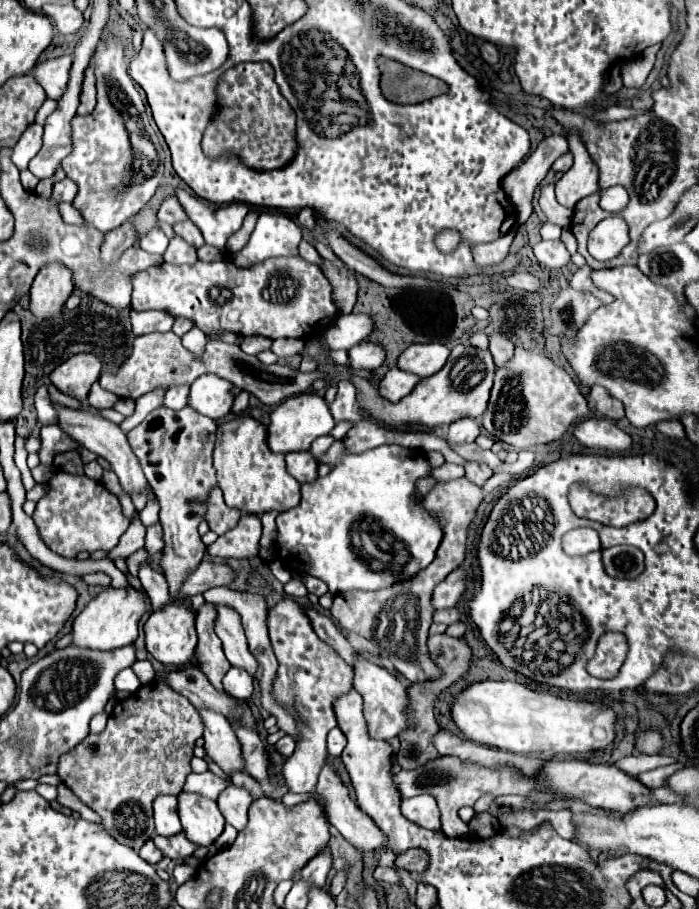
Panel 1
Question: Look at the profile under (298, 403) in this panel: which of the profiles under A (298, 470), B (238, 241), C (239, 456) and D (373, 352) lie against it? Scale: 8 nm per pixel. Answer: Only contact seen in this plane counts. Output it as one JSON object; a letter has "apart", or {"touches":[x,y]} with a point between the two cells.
{"A":{"touches":[296,451]},"B":"apart","C":{"touches":[269,446]},"D":"apart"}

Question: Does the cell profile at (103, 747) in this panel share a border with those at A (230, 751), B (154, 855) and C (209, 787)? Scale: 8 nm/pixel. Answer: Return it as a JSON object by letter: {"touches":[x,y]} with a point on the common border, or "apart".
{"A":{"touches":[201,721]},"B":{"touches":[144,843]},"C":{"touches":[185,780]}}

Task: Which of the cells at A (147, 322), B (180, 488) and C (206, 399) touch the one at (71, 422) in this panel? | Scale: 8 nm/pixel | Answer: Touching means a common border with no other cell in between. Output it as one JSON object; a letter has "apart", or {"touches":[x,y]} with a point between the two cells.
{"A":"apart","B":{"touches":[140,466]},"C":"apart"}

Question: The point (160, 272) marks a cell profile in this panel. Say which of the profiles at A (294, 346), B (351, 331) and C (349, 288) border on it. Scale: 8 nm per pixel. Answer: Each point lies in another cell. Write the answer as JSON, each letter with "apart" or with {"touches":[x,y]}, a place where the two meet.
{"A":{"touches":[289,338]},"B":{"touches":[330,325]},"C":{"touches":[332,290]}}

